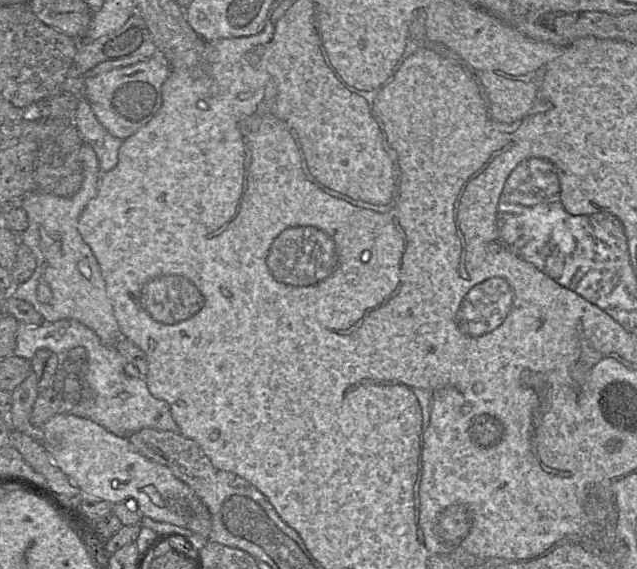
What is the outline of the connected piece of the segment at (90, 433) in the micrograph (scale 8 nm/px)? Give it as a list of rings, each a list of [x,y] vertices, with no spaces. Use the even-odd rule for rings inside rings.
[[[68,412],[50,417],[41,428],[41,444],[53,463],[79,487],[85,496],[94,496],[112,504],[134,499],[144,517],[154,521],[167,522],[191,530],[197,535],[198,543],[206,543],[211,532],[211,516],[206,505],[179,480],[166,466],[141,455],[128,438],[119,437],[98,423]]]

